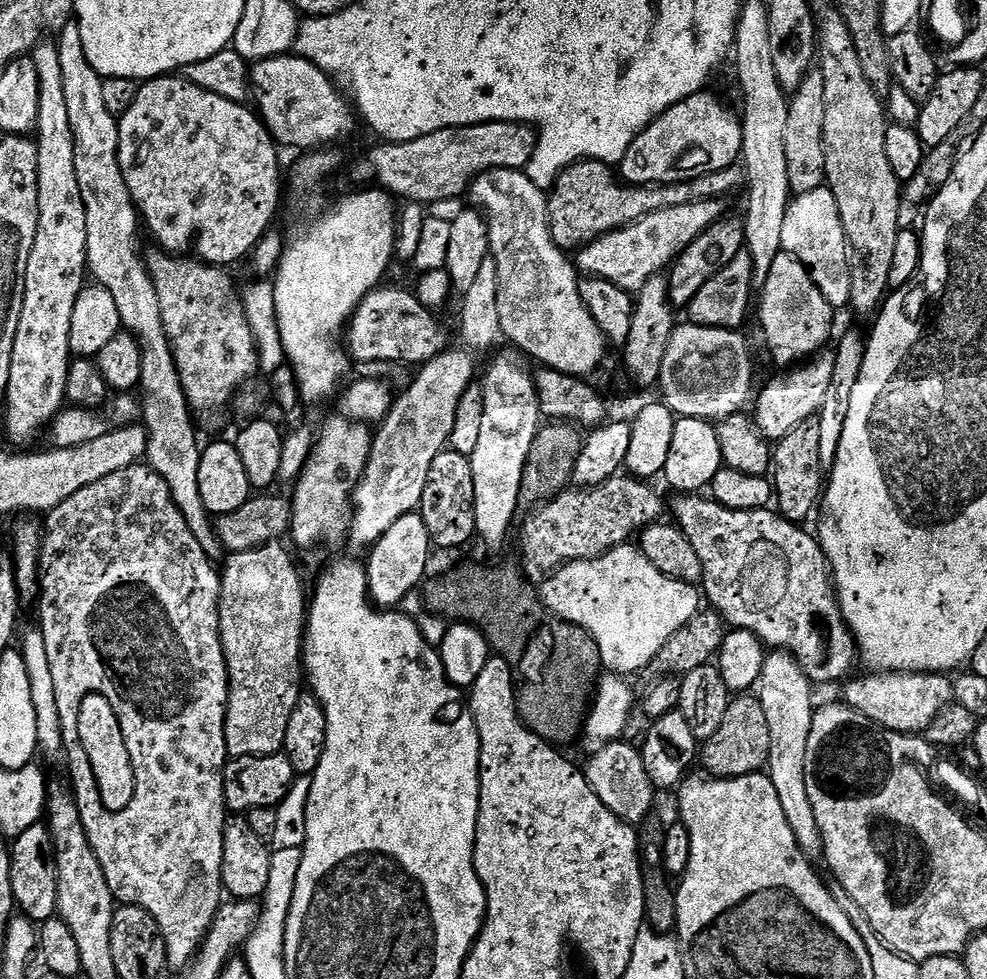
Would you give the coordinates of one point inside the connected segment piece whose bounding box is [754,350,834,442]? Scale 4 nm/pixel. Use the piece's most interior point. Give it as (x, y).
(786, 402)

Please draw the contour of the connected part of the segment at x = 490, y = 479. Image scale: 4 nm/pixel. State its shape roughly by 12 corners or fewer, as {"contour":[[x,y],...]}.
{"contour":[[498,357],[470,457],[476,531],[500,548],[542,427],[533,373]]}

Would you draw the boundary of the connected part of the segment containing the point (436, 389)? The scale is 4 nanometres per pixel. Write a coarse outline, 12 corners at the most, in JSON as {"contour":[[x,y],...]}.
{"contour":[[476,360],[425,363],[372,437],[350,537],[376,544],[420,507]]}

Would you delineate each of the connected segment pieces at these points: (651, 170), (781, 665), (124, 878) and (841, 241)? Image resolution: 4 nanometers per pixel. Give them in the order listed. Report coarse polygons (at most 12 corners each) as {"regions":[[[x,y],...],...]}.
{"regions":[[[711,90],[670,106],[618,165],[625,184],[726,170],[741,117]],[[790,653],[764,657],[766,774],[809,860],[824,855],[806,794],[814,685]],[[143,463],[46,516],[50,660],[98,652],[120,904],[192,960],[222,903],[220,578]],[[829,188],[796,196],[782,246],[833,309],[850,304],[848,239]]]}

